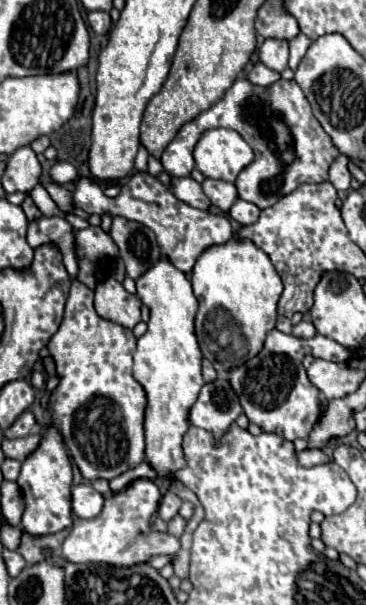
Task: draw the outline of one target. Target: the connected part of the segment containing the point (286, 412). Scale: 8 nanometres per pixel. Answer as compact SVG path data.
M272 330L264 342L262 352L256 358L248 360L244 366L238 366L236 370L230 372L228 380L232 382L232 388L240 398L244 414L264 432L276 432L288 440L308 438L312 426L318 422L320 418L318 390L314 390L302 366L302 358L306 354L332 362L344 362L350 358L350 352L344 346L332 342L326 336L316 334L314 338L304 340L292 334Z

